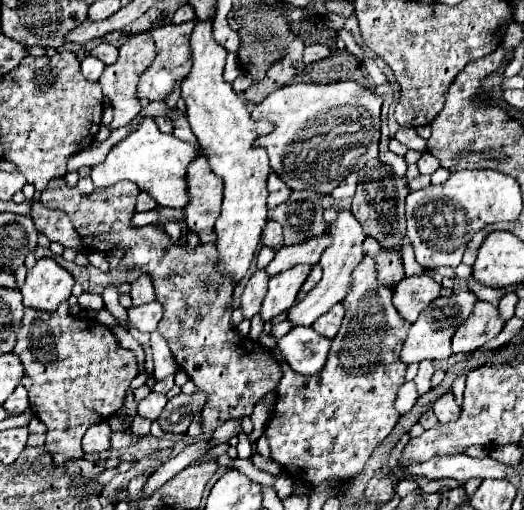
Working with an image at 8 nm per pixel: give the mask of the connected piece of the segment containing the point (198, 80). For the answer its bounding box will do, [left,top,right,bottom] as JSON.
[182,18,272,282]

